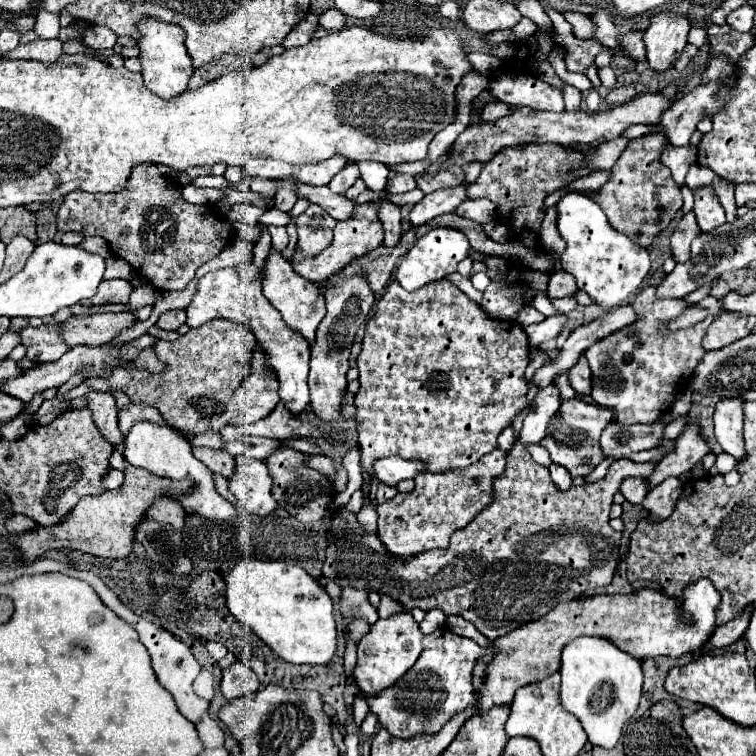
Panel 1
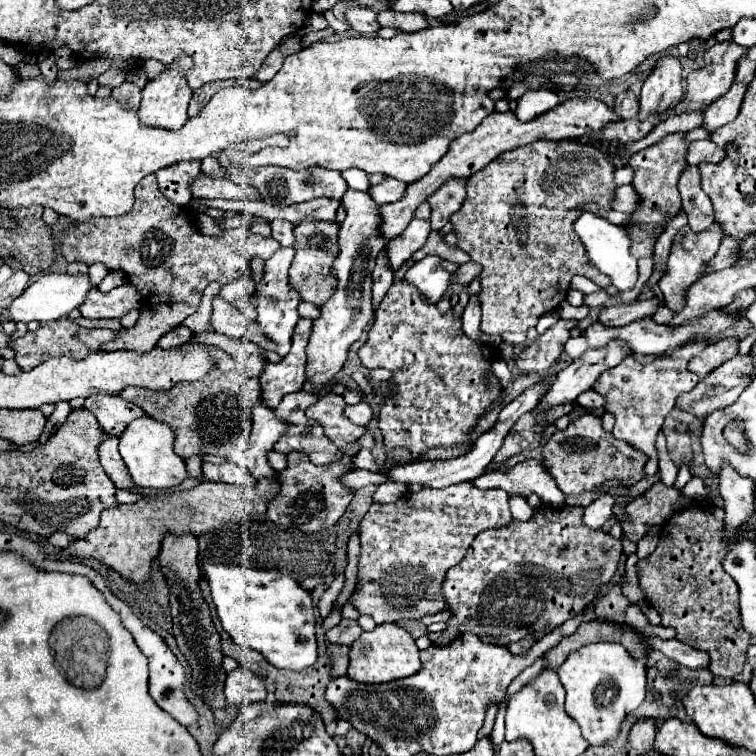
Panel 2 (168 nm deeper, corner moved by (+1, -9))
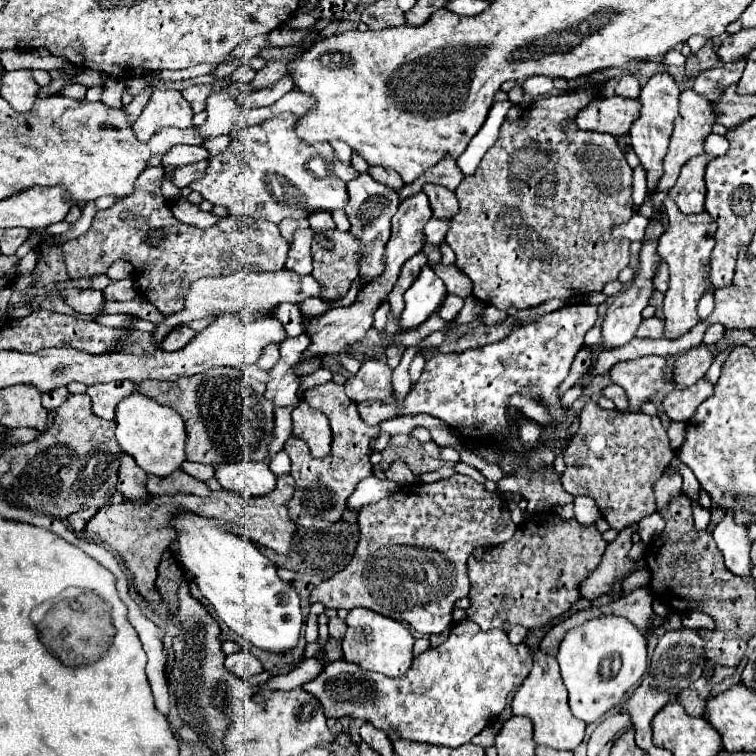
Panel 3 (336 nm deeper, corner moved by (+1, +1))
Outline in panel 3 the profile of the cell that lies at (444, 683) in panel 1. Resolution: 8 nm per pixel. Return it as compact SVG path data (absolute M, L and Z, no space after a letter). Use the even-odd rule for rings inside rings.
M474 621L456 623L444 645L428 649L402 677L366 673L350 661L330 661L318 677L302 689L318 697L326 717L356 717L390 733L398 731L410 741L460 747L480 733L506 707L506 697L530 673L532 653L520 643L512 645L502 629L482 631Z

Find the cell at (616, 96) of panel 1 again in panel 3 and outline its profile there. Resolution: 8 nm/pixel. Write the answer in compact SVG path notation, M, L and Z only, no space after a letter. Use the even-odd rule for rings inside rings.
M624 75L616 85L616 95L622 97L638 97L640 95L640 83L634 75Z

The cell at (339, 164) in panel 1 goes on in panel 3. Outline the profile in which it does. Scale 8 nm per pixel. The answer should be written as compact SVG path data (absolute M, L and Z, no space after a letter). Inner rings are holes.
M278 113L260 125L238 133L228 149L210 159L210 165L198 181L190 183L212 205L222 205L230 215L262 217L272 223L282 219L306 219L316 211L344 209L348 201L346 183L360 175L352 165L342 163L330 143L302 145L294 129L292 113Z

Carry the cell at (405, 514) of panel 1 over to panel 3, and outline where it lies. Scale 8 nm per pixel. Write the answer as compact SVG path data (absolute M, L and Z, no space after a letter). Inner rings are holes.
M458 473L432 485L422 485L422 483L406 485L398 493L382 501L362 507L358 515L358 525L360 525L360 541L352 563L334 577L314 587L310 595L310 603L320 601L328 609L366 607L384 617L408 623L414 631L422 635L440 635L454 623L452 611L456 601L468 597L470 593L468 557L474 555L476 559L482 559L486 547L494 547L508 541L516 531L506 501L500 499L496 493L486 491L482 483L476 483L472 477ZM404 547L430 551L430 555L420 555L420 553L412 555L408 551L404 555Z

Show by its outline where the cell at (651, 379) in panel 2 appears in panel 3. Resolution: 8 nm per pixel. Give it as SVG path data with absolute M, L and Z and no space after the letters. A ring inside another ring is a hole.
M658 355L640 357L634 361L616 363L610 371L610 379L616 385L622 385L630 399L630 409L638 409L638 405L650 401L658 389L662 389L668 381L664 377L666 359Z

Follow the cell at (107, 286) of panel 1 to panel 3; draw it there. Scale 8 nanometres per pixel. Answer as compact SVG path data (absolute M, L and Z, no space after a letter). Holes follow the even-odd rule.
M62 289L60 297L76 311L82 315L92 315L98 313L102 303L104 303L104 295L98 289Z

